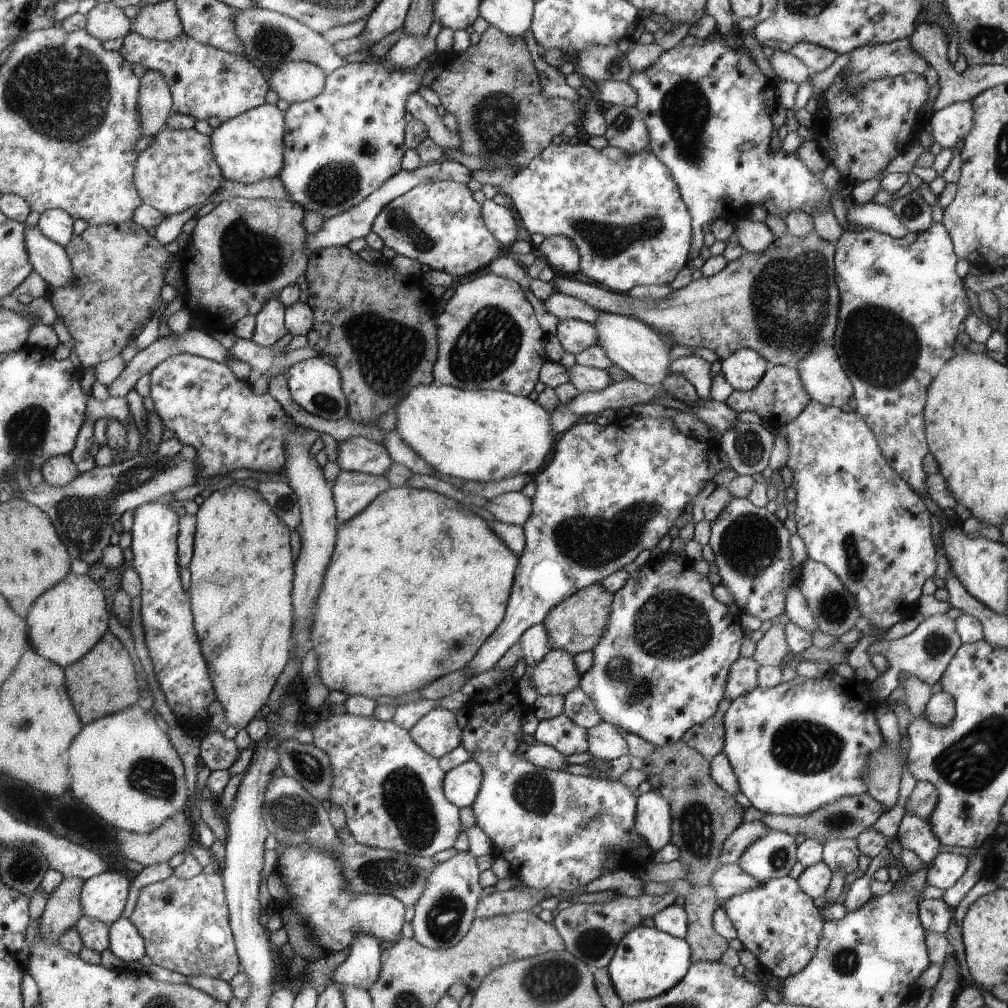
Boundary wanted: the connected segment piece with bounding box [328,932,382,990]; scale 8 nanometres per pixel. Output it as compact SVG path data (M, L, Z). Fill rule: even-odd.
M362 932L361 935L354 937L351 943L353 946L350 947L348 958L334 970L328 985L338 982L368 990L368 986L374 984L380 976L381 942L374 936Z

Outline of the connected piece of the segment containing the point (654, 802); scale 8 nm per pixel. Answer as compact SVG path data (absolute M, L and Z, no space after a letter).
M651 790L638 797L634 830L648 842L648 848L658 852L670 843L670 836L673 835L672 826L672 809L665 796Z

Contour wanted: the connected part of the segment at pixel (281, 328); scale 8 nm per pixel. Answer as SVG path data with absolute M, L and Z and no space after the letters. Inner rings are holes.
M274 295L255 316L256 330L251 341L261 347L276 347L287 340L289 335L285 325L285 310L279 295Z

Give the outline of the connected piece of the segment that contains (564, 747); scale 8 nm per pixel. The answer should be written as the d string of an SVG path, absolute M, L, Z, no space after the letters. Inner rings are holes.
M564 713L541 720L532 739L533 742L549 744L564 755L589 750L589 730L570 720Z

